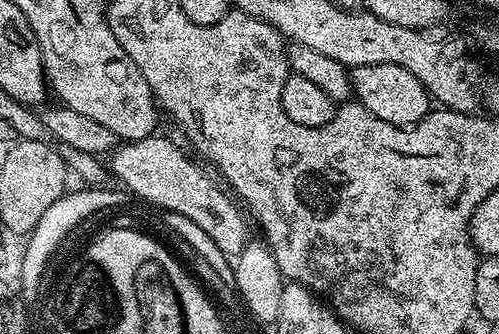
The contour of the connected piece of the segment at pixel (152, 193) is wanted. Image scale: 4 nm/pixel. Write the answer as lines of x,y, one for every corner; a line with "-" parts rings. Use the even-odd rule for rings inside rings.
162,134
120,143
110,153
109,172
114,179
116,176
120,180
119,184
132,197
140,196
159,208
168,208
168,213
183,214
201,226
227,257
239,256
249,243
248,217
241,210
239,213
231,202
232,197
222,187
219,189
173,141
166,140

